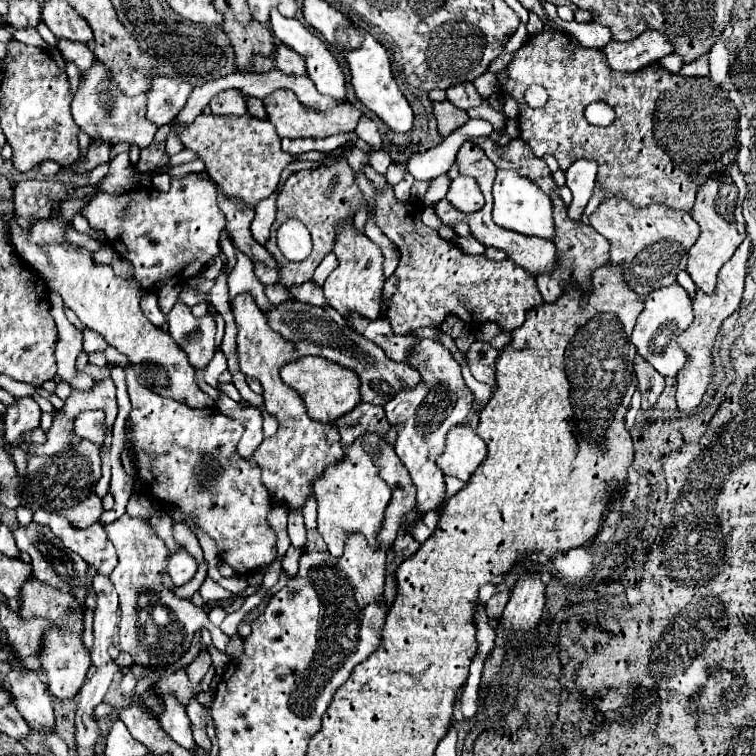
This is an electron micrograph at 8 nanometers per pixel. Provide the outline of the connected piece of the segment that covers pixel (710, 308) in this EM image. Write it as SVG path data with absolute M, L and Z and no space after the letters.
M747 235L747 239L737 247L735 255L719 269L715 293L705 295L701 289L697 289L695 297L691 297L695 319L689 325L689 329L685 329L677 337L679 347L687 353L687 363L677 373L677 407L683 413L687 413L689 409L695 409L699 405L699 401L701 401L701 397L703 397L709 381L711 381L711 373L713 373L711 347L713 347L713 341L715 341L715 335L717 335L721 323L739 307L741 293L743 293L743 283L745 283L745 275L747 275L747 259L749 259L749 255L751 255L751 239Z

